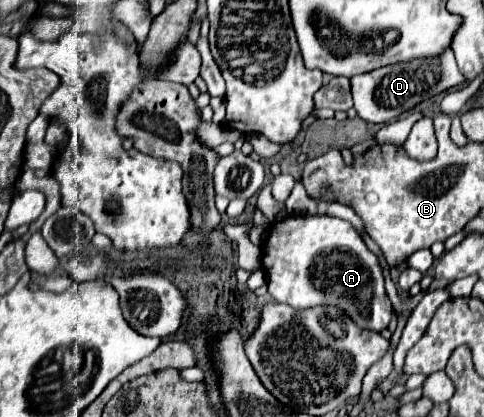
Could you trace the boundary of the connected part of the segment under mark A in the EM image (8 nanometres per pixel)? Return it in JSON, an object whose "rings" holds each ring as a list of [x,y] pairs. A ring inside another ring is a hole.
{"rings":[[[327,214],[285,216],[269,226],[263,242],[263,268],[275,302],[285,302],[295,310],[337,306],[359,328],[375,332],[387,328],[391,320],[393,306],[385,292],[381,264],[347,220]]]}

